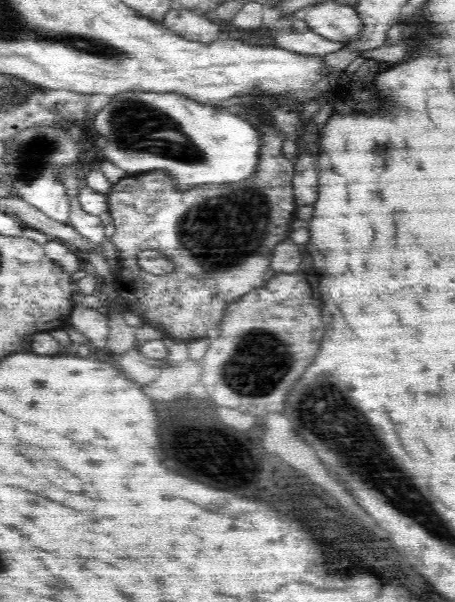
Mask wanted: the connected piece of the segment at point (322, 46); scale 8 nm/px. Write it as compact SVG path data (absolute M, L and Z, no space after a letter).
M309 29L305 33L271 33L269 37L271 46L277 46L295 53L305 53L305 55L327 55L337 49L349 46L349 43L331 41L325 39L322 35Z

